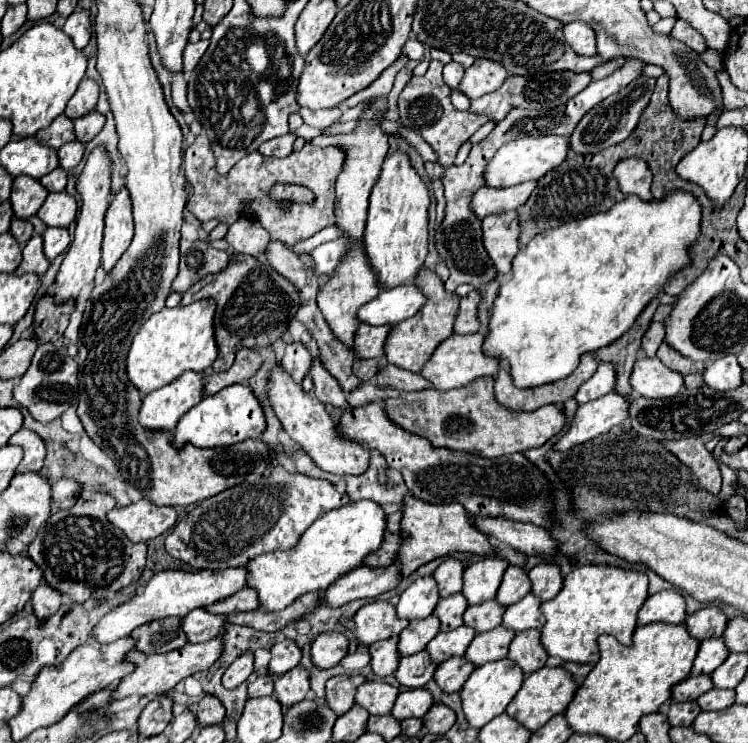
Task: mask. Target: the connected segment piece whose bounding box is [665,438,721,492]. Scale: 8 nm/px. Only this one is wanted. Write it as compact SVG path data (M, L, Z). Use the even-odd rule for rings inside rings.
M685 438L677 442L667 442L667 450L671 450L683 464L691 468L691 480L709 492L721 490L721 472L713 458L713 454L705 448L701 438Z

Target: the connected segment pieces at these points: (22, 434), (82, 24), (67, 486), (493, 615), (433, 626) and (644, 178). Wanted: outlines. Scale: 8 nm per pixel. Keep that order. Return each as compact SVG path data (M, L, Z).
M21 428L15 436L11 436L9 444L19 444L25 452L21 464L17 466L17 472L39 472L41 470L45 456L47 456L47 448L45 448L43 438L37 432L29 428Z
M75 10L63 24L63 32L73 40L77 50L83 50L91 38L89 10Z
M61 478L53 482L53 500L59 504L59 510L69 510L81 492L81 484L73 478Z
M491 600L491 602L477 604L477 606L469 606L463 614L463 622L465 622L465 626L475 628L475 632L487 632L501 624L503 612L505 612L505 608L499 606L495 600Z
M427 616L423 620L411 620L409 626L399 634L397 650L401 656L417 654L421 652L431 638L435 638L439 632L439 620L435 616Z
M625 158L619 160L613 176L619 184L619 190L623 194L635 194L643 200L651 200L651 170L647 168L647 164L643 164L643 160L635 160L635 158Z

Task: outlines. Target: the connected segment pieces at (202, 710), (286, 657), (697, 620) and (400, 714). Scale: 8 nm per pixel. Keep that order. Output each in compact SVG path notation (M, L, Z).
M207 694L193 706L193 714L195 714L195 718L201 726L211 726L211 724L221 724L223 722L225 708L215 696Z
M281 640L271 646L271 662L269 662L269 674L283 676L291 668L295 668L301 660L301 650L293 640Z
M703 608L691 614L685 620L687 632L691 638L707 640L707 638L719 638L727 626L727 618L719 608Z
M419 688L419 690L405 690L405 692L401 692L397 696L391 714L397 720L423 718L425 712L431 708L431 704L433 704L433 698L431 698L431 694L427 690L423 690L423 688Z

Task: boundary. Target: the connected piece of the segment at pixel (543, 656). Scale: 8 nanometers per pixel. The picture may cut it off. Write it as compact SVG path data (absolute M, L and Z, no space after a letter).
M539 630L519 632L509 646L507 658L513 660L525 674L531 674L531 672L543 668L545 660L547 660L547 652L539 644Z

